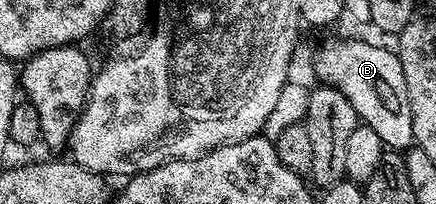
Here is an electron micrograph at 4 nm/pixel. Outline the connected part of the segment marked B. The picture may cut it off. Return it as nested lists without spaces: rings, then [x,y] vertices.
[[[335,40],[333,42],[327,43],[319,52],[315,60],[315,72],[320,77],[318,78],[324,85],[333,86],[337,91],[343,92],[344,96],[351,102],[351,106],[355,108],[358,119],[364,124],[371,128],[374,128],[375,132],[379,134],[379,138],[383,140],[385,146],[388,149],[403,152],[412,147],[414,143],[414,124],[411,121],[410,114],[410,100],[407,96],[407,84],[403,75],[403,66],[399,63],[399,58],[396,51],[392,49],[385,50],[381,46],[365,42],[363,40]]]

